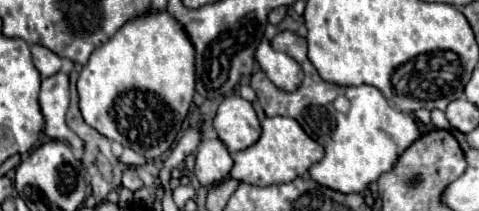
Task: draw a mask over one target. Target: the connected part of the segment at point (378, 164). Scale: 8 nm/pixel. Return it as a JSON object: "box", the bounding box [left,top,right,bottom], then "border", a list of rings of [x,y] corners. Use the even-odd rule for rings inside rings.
{"box":[250,31,420,193],"border":[[[280,31],[272,39],[272,49],[282,51],[300,63],[300,67],[304,69],[302,87],[294,93],[276,89],[264,71],[256,71],[250,77],[250,87],[256,91],[256,97],[268,117],[286,115],[296,119],[300,127],[306,131],[306,135],[316,139],[326,149],[324,157],[316,165],[312,165],[308,171],[308,175],[316,183],[340,193],[360,193],[372,181],[378,181],[382,173],[388,173],[394,167],[396,159],[420,137],[414,117],[392,109],[376,87],[372,85],[338,87],[338,85],[322,81],[306,57],[306,39],[290,31]],[[338,95],[348,97],[350,101],[348,113],[338,113],[334,109],[332,101]]]}

